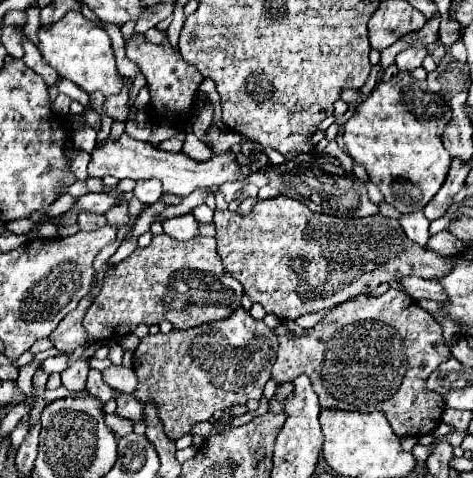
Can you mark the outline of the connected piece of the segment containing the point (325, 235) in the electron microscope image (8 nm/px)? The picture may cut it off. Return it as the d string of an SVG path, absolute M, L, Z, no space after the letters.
M289 197L259 201L253 213L249 213L247 217L229 211L215 211L213 223L217 231L217 253L223 261L225 271L243 285L243 291L245 295L249 295L251 303L263 305L267 313L277 315L281 321L295 321L301 315L331 309L351 297L369 293L373 287L385 281L401 281L407 275L441 279L441 275L445 275L445 271L449 271L449 267L455 263L455 259L441 257L425 247L417 247L417 243L407 239L397 219L389 219L383 215L371 215L363 219L321 215L309 211L303 203Z

